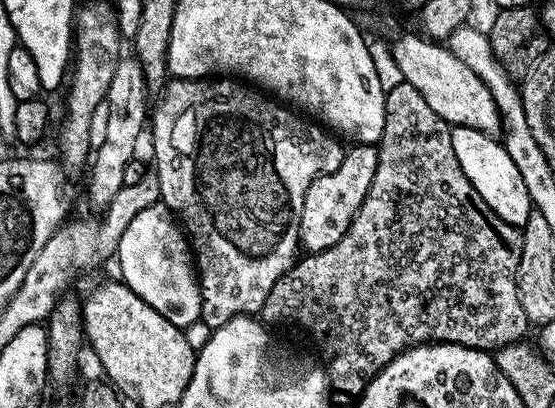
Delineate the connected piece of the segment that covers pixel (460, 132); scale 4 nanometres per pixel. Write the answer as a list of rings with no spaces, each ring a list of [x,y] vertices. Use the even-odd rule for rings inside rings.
[[[455,127],[452,131],[452,150],[456,150],[456,162],[460,162],[460,170],[472,182],[472,186],[488,202],[488,206],[504,222],[515,226],[525,226],[532,211],[528,186],[524,186],[524,178],[520,178],[520,170],[516,170],[516,162],[508,154],[505,143],[494,141],[489,132],[481,132],[475,128]]]

